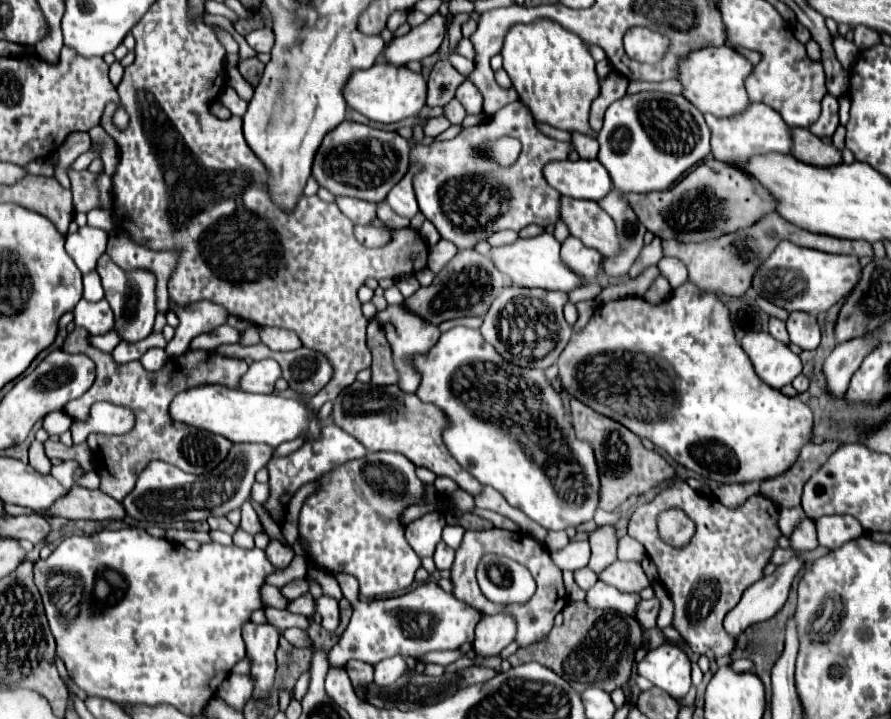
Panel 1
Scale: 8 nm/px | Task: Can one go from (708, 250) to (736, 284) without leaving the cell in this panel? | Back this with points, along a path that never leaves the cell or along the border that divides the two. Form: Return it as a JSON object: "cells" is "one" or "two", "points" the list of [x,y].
{"cells":"one","points":[[721,268]]}

